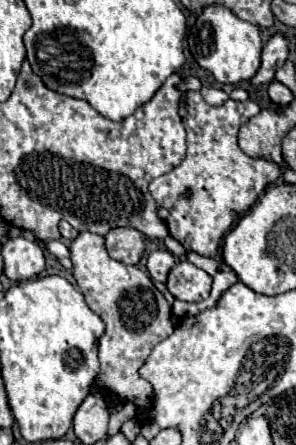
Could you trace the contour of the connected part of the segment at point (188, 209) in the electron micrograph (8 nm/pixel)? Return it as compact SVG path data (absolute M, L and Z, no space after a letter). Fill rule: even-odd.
M188 92L186 108L186 158L172 172L152 180L150 194L158 206L172 206L166 226L174 240L188 252L216 256L220 242L234 220L252 208L252 204L266 192L266 186L278 180L280 166L266 158L250 158L238 146L240 128L260 112L256 102L226 100L222 106L214 108L204 102L200 92ZM186 190L190 190L188 196Z

